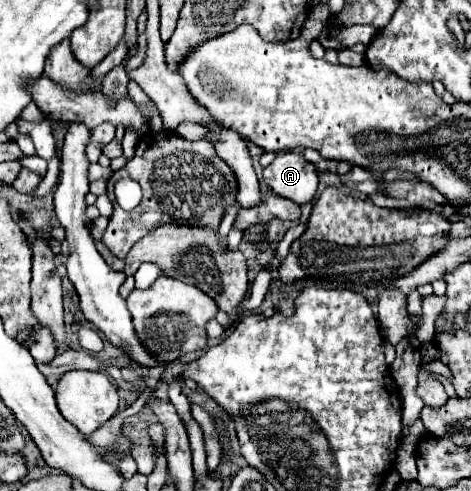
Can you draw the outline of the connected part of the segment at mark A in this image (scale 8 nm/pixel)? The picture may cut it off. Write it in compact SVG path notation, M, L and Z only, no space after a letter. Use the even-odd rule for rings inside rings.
M301 151L277 153L275 161L265 167L263 179L267 187L297 205L309 203L317 193L317 171L315 165L305 161Z

